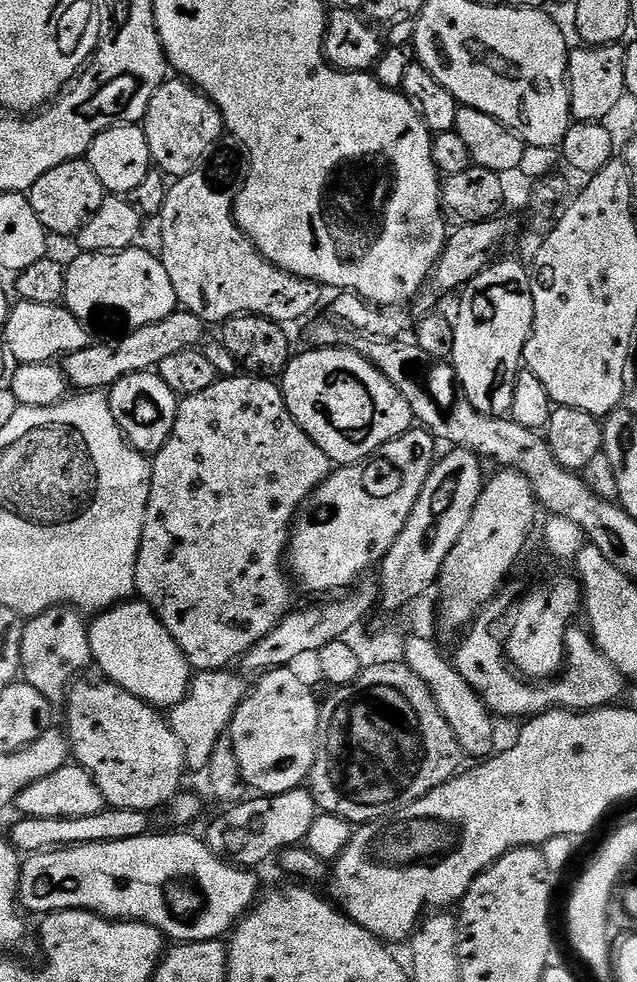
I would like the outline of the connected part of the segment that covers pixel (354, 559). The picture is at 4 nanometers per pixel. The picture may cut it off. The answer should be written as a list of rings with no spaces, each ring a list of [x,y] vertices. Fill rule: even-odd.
[[[413,426],[397,440],[383,444],[380,451],[375,453],[363,467],[360,464],[337,467],[300,506],[292,526],[292,535],[286,553],[291,575],[297,581],[300,579],[312,592],[336,594],[351,588],[361,577],[371,573],[368,571],[371,568],[373,571],[379,565],[392,543],[398,538],[398,534],[402,534],[402,526],[406,526],[410,518],[410,510],[414,510],[414,502],[418,502],[418,494],[422,494],[422,486],[432,473],[433,463],[438,456],[436,447],[438,441],[427,428]]]

